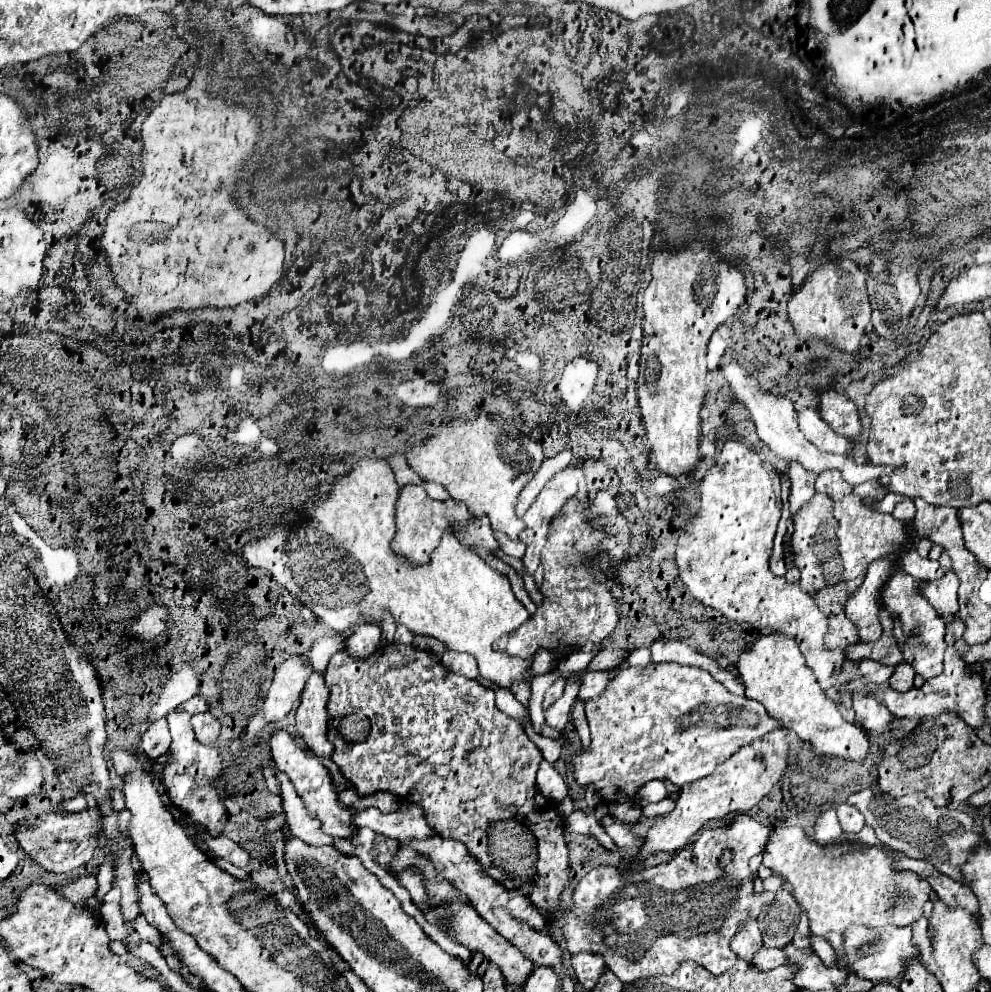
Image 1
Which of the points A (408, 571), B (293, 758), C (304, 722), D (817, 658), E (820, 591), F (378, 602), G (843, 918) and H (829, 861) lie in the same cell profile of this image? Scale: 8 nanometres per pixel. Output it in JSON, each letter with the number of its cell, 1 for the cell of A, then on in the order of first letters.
{"A":1,"B":2,"C":3,"D":4,"E":5,"F":1,"G":6,"H":6}

